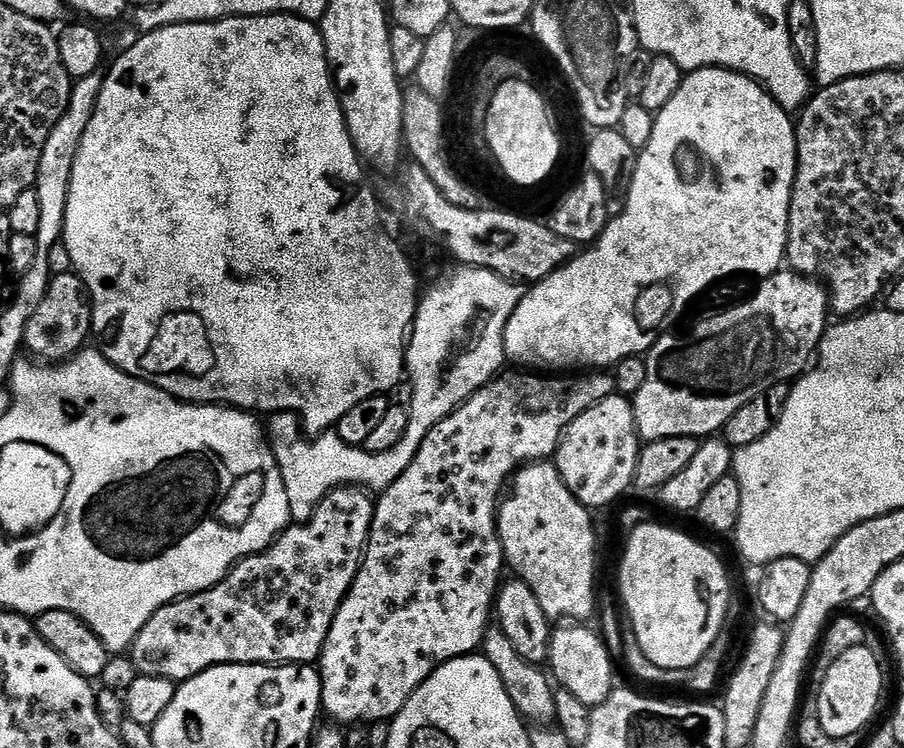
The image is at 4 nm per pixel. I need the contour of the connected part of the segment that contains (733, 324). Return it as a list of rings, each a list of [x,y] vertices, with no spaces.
[[[781,270],[759,281],[756,291],[747,297],[746,306],[740,308],[740,312],[728,312],[728,316],[720,316],[720,320],[712,320],[712,324],[704,324],[704,328],[700,328],[700,332],[696,332],[696,336],[692,336],[692,344],[688,344],[687,350],[683,346],[675,348],[672,345],[671,334],[661,336],[656,345],[649,348],[646,353],[646,359],[644,360],[646,382],[642,382],[642,390],[638,390],[632,400],[632,408],[636,411],[636,431],[640,433],[641,441],[678,438],[679,436],[715,437],[717,433],[724,429],[726,422],[730,422],[730,418],[734,413],[742,410],[742,406],[750,403],[755,396],[764,395],[776,384],[788,384],[797,378],[803,377],[806,369],[813,363],[814,357],[817,355],[820,339],[823,338],[826,325],[829,323],[828,316],[830,317],[828,289],[821,281],[811,276],[802,276],[799,272]]]

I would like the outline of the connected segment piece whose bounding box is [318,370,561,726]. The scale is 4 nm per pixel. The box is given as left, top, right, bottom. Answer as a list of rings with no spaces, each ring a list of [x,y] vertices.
[[[518,370],[506,371],[501,371],[488,384],[480,387],[460,407],[453,410],[448,417],[442,418],[426,434],[418,454],[414,454],[414,462],[410,462],[410,466],[406,466],[402,475],[384,492],[379,493],[378,499],[375,501],[376,513],[372,519],[372,529],[368,535],[368,548],[364,551],[364,561],[360,563],[358,574],[354,578],[342,606],[338,606],[338,614],[334,614],[330,634],[326,638],[324,649],[318,661],[318,671],[322,682],[322,698],[320,699],[322,712],[325,717],[329,716],[332,719],[329,721],[335,722],[337,725],[360,726],[363,720],[391,721],[393,716],[403,710],[408,699],[415,694],[416,689],[424,683],[424,679],[435,668],[442,667],[447,660],[453,660],[459,656],[471,656],[483,645],[484,634],[490,627],[496,598],[502,587],[500,571],[505,571],[506,568],[504,547],[500,541],[500,531],[496,528],[498,505],[502,499],[502,493],[505,491],[510,478],[520,471],[521,468],[516,464],[520,458],[524,458],[524,465],[530,464],[530,456],[534,457],[537,462],[547,461],[549,458],[555,457],[561,441],[558,439],[558,430],[561,430],[560,412],[556,412],[558,414],[558,418],[556,418],[556,416],[552,416],[552,412],[548,416],[548,412],[542,414],[538,410],[542,406],[542,402],[540,402],[542,394],[538,392],[540,382],[536,382],[536,374],[522,370],[522,382],[520,382]]]

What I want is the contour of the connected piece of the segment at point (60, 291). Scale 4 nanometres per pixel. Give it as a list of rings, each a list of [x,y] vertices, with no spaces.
[[[67,270],[61,274],[53,275],[48,281],[48,289],[30,322],[24,331],[24,348],[32,351],[31,355],[40,362],[63,362],[76,355],[85,347],[84,344],[90,340],[92,331],[92,298],[88,295],[88,288],[84,285],[83,280],[76,275],[75,271]]]

